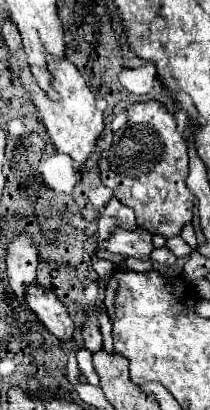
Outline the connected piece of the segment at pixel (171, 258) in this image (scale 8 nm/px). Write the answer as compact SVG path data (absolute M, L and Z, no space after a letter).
M158 248L158 250L152 250L150 258L158 264L164 264L164 266L172 266L176 262L176 256L168 250L168 248Z

